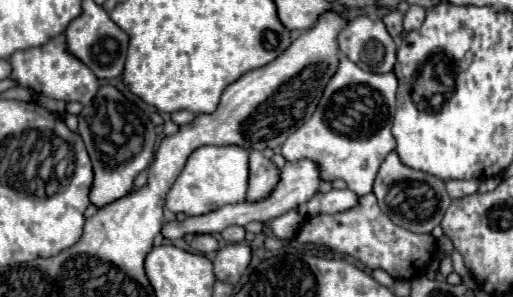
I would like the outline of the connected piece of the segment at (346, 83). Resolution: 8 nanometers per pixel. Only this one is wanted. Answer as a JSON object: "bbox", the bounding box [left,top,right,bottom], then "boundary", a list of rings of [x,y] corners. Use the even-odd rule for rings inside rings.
{"bbox":[282,57,398,195],"boundary":[[[342,57],[340,67],[332,81],[328,81],[314,115],[284,141],[282,155],[286,161],[310,157],[320,163],[324,181],[344,179],[348,189],[356,195],[370,193],[382,161],[396,149],[396,141],[390,133],[396,89],[398,79],[394,73],[368,73],[348,61],[348,57]]]}

